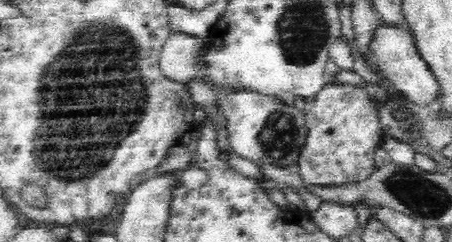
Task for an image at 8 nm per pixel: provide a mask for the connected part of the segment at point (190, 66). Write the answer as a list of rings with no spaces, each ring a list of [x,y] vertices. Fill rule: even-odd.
[[[172,33],[160,51],[159,64],[163,76],[176,83],[187,84],[197,75],[207,75],[207,61],[199,60],[203,40],[186,33]]]

